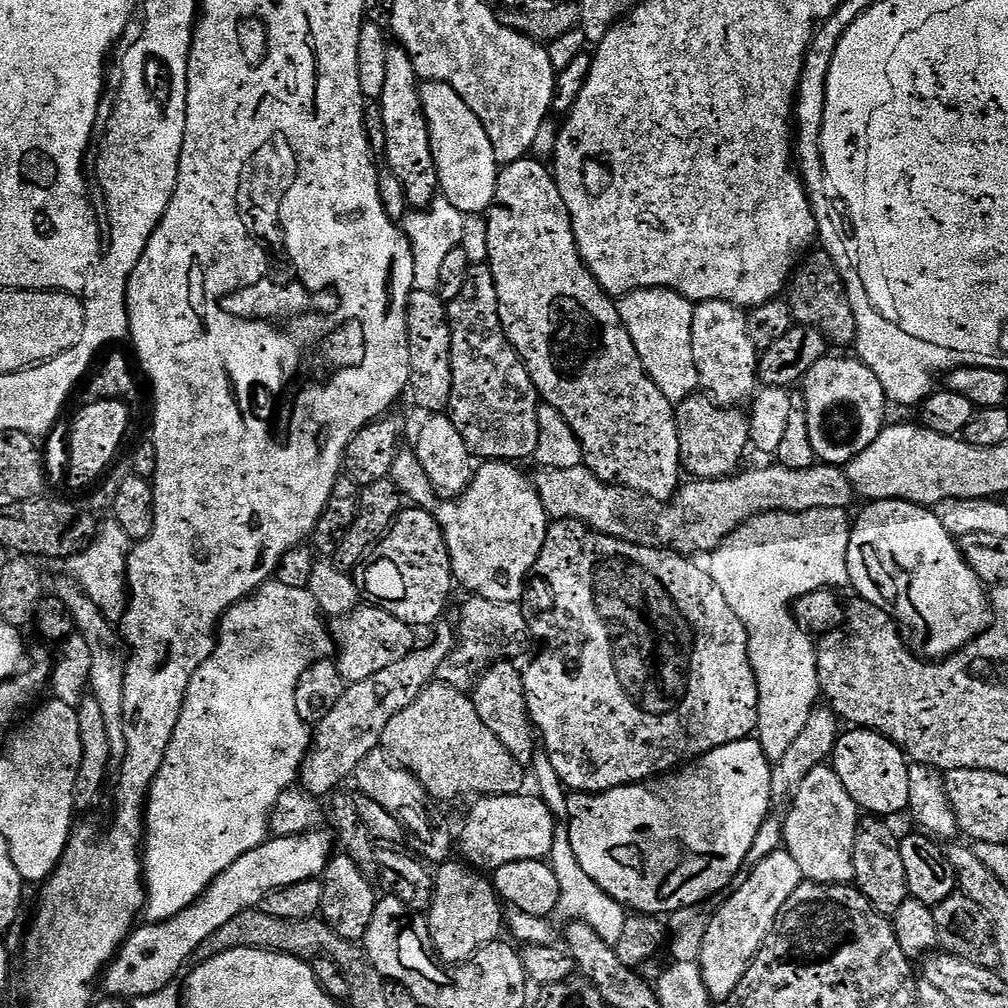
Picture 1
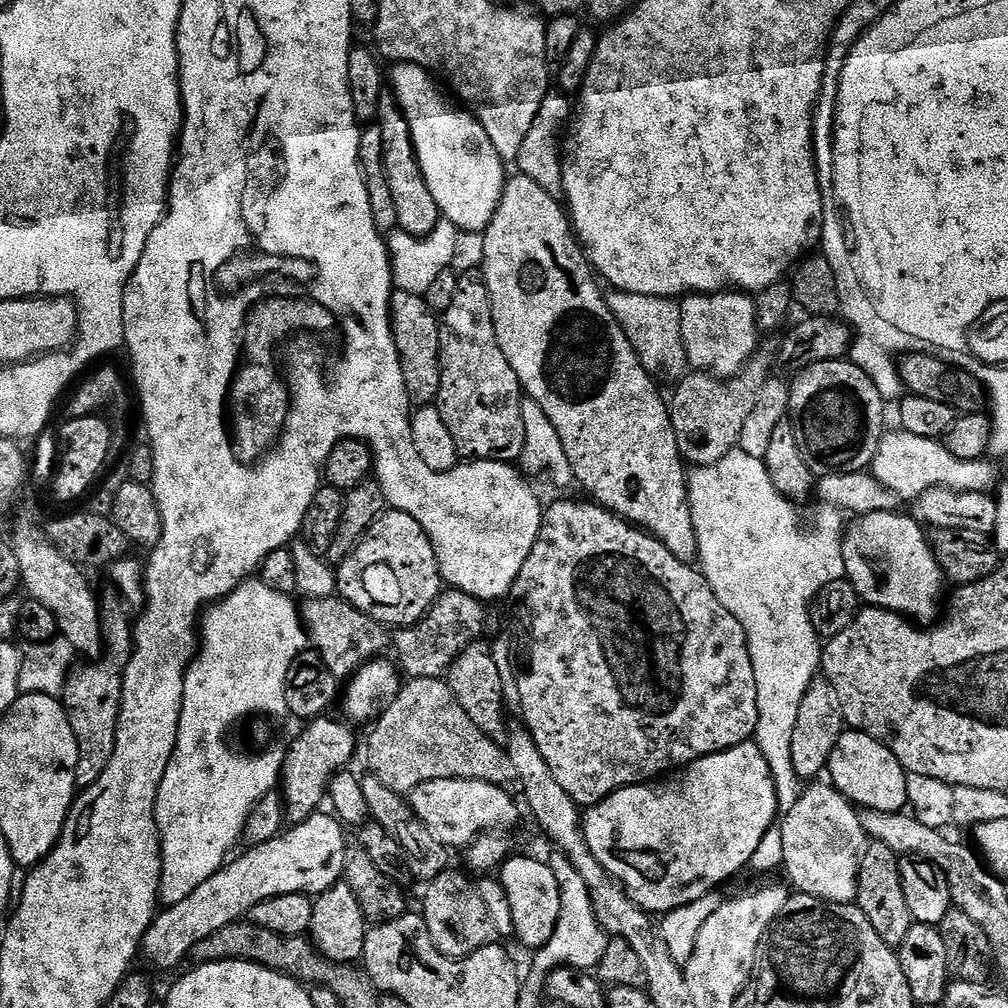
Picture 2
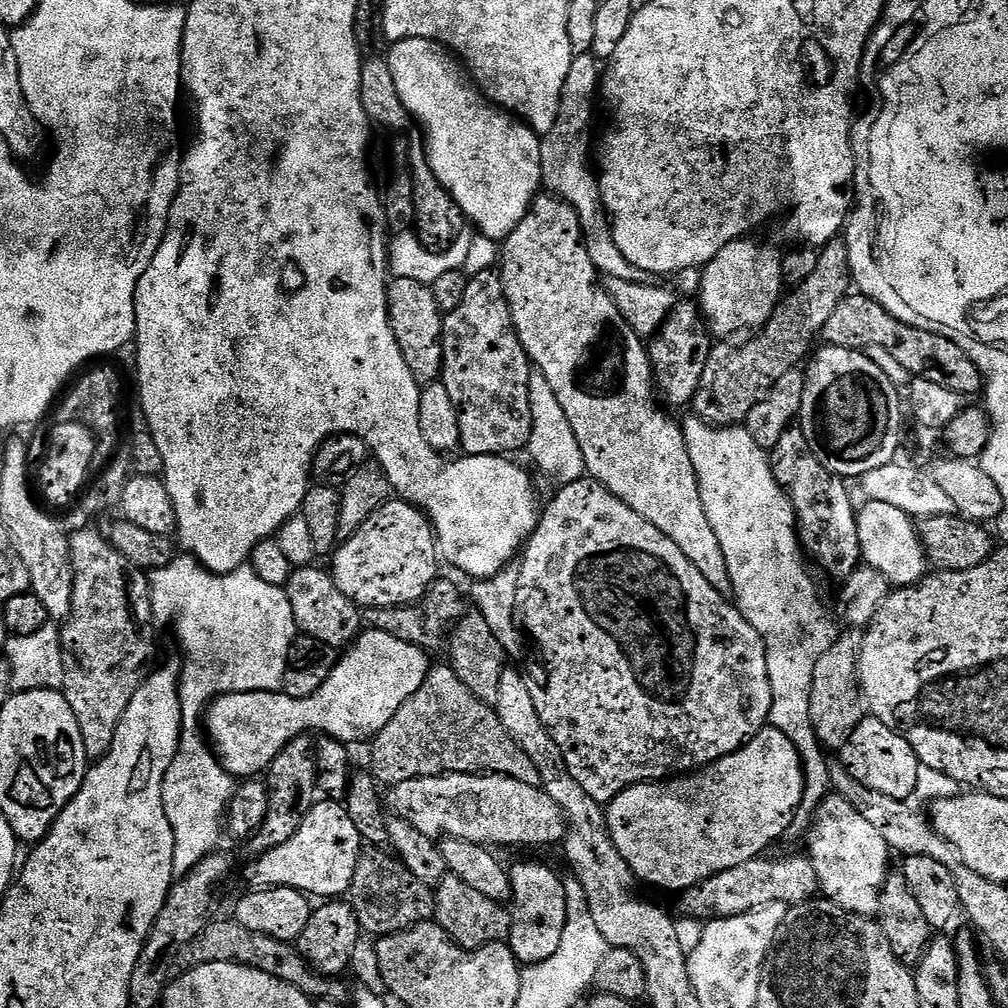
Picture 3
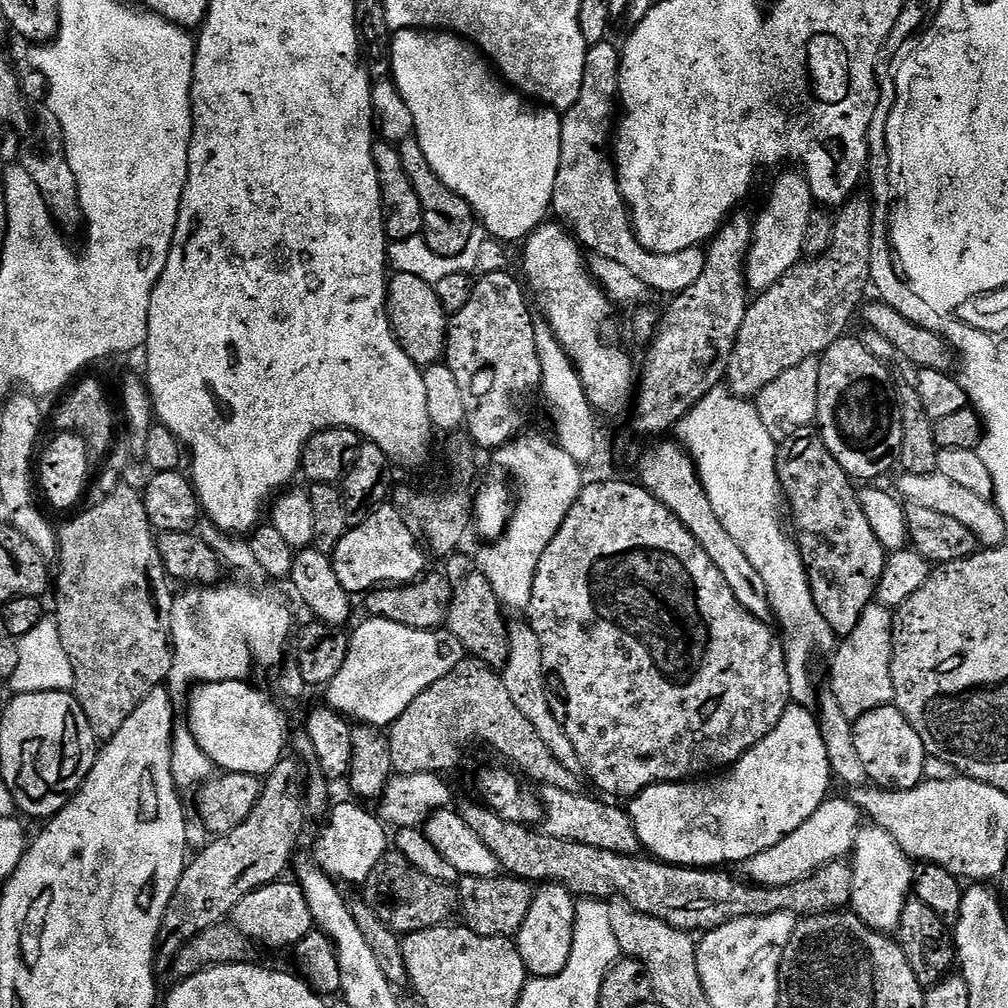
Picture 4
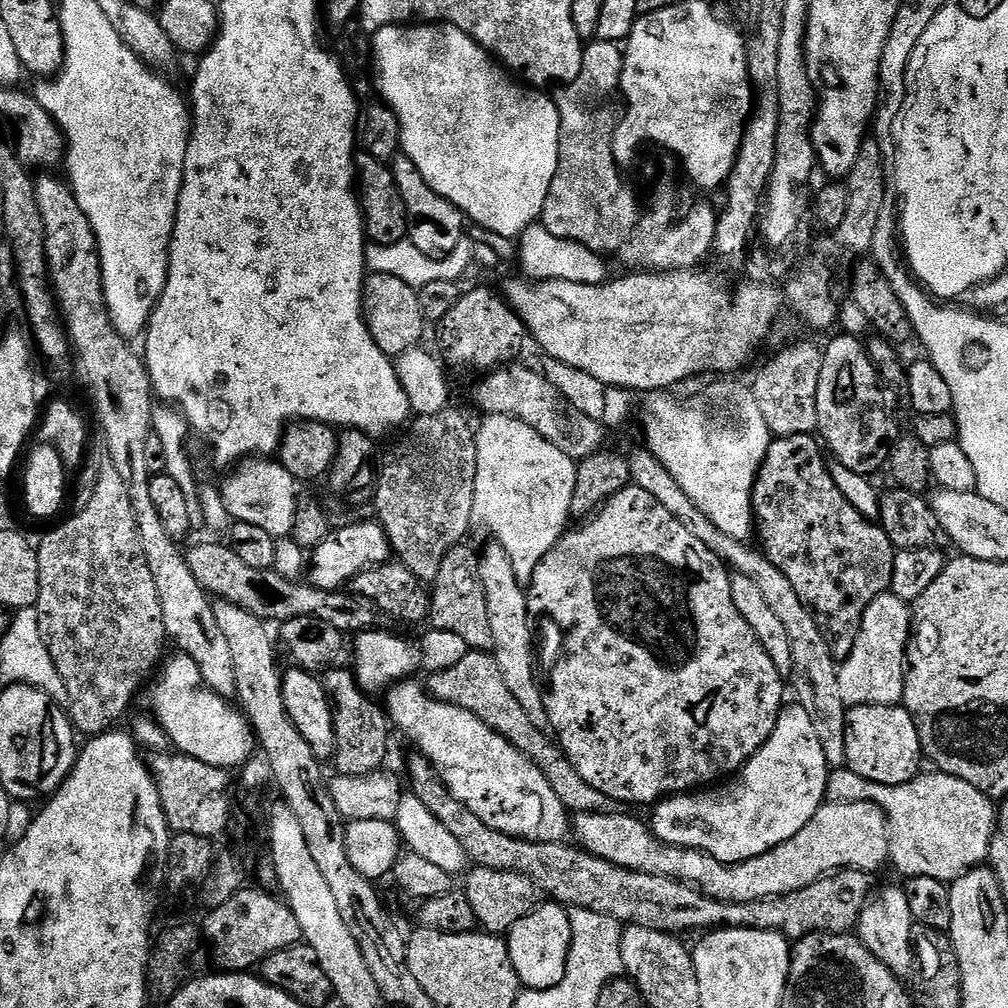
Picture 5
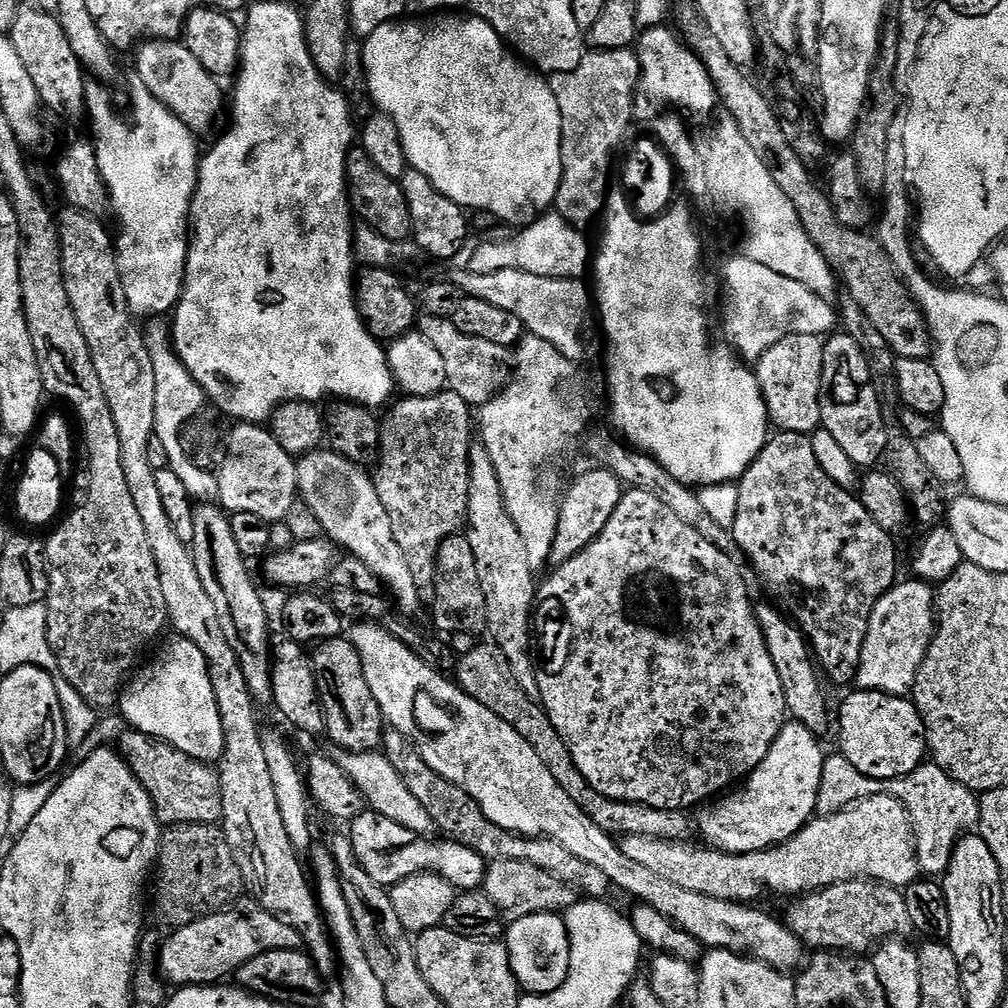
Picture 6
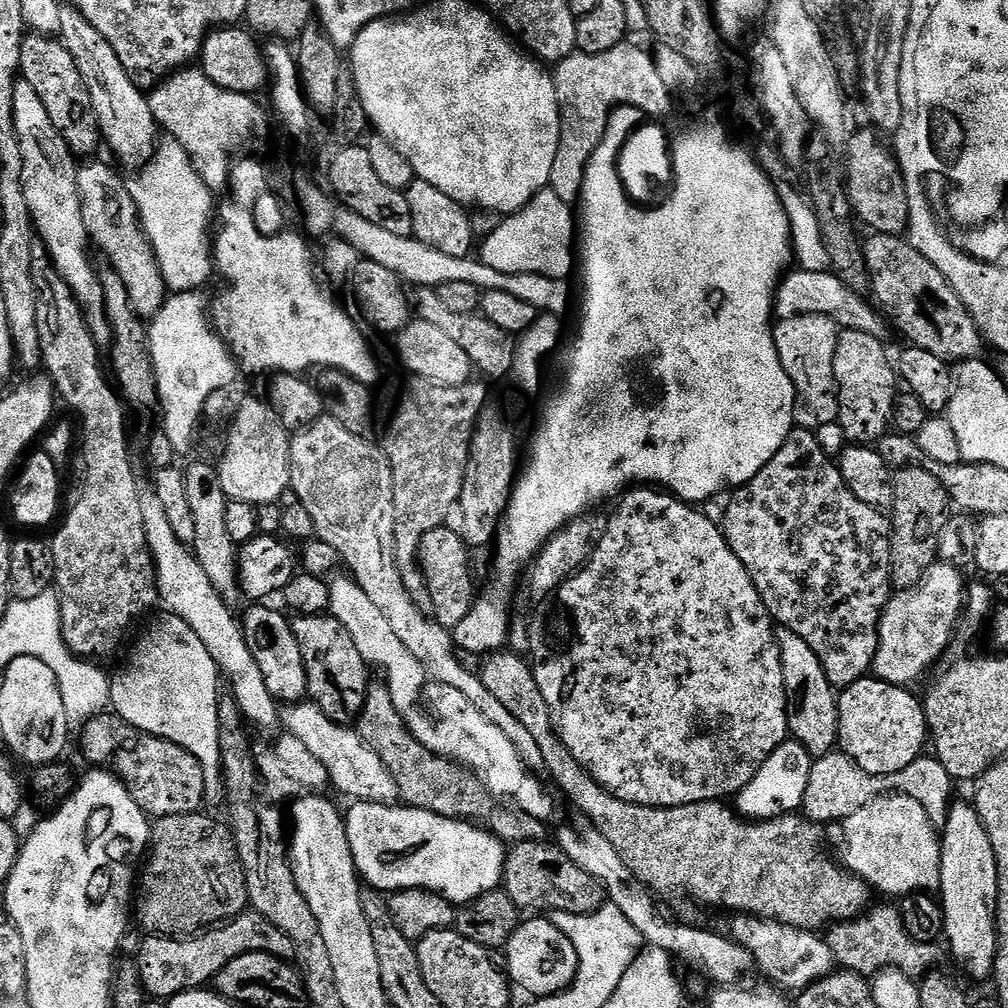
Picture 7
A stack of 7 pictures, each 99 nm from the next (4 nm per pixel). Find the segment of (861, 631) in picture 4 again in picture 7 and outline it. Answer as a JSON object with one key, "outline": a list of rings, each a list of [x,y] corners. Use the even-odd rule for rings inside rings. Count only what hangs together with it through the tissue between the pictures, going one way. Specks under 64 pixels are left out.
{"outline":[[[937,562],[912,588],[897,591],[880,615],[878,650],[873,675],[888,684],[905,687],[918,679],[948,648],[966,603],[966,579],[955,564]]]}

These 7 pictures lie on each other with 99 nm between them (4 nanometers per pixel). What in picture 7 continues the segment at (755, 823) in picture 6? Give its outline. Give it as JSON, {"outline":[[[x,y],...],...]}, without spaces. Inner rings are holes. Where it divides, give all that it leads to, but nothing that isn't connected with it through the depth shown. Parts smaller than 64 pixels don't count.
{"outline":[[[787,739],[765,762],[758,774],[735,797],[734,807],[739,815],[755,822],[776,820],[779,816],[795,813],[806,798],[806,786],[810,782],[810,770],[814,757],[797,740]]]}

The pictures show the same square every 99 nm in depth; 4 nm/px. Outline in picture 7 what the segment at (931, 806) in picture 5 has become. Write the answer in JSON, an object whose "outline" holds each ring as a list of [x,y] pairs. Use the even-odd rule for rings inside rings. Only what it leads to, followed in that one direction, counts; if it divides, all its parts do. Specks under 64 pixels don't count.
{"outline":[[[833,750],[827,752],[825,756],[817,756],[813,759],[802,812],[812,823],[828,826],[831,820],[843,822],[850,814],[862,810],[862,806],[866,806],[871,800],[877,800],[880,796],[903,794],[918,798],[918,802],[926,806],[934,822],[943,822],[947,820],[950,805],[954,800],[952,787],[954,781],[951,774],[943,768],[939,760],[928,754],[921,755],[920,759],[906,766],[906,770],[898,774],[875,776],[858,767],[852,759],[844,755],[843,751]]]}

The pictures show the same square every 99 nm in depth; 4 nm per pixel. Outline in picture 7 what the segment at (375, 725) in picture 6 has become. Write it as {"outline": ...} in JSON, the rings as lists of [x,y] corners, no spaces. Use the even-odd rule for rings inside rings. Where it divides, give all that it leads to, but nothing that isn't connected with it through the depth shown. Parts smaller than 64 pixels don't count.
{"outline":[[[328,614],[297,615],[292,620],[292,629],[302,652],[307,674],[307,697],[336,724],[344,727],[353,725],[364,709],[370,687],[370,668],[360,656],[352,634],[344,624]]]}

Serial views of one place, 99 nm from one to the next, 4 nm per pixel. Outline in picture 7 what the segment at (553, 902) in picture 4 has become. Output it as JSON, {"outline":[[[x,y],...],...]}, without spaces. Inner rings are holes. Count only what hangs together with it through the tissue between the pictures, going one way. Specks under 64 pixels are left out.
{"outline":[[[525,919],[517,928],[516,933],[510,938],[506,949],[508,964],[506,972],[510,977],[511,983],[517,989],[521,988],[524,992],[529,992],[529,997],[539,998],[541,996],[555,996],[556,993],[564,991],[565,988],[572,987],[572,982],[580,970],[580,958],[576,953],[570,938],[558,926],[554,926],[551,919],[528,920]]]}

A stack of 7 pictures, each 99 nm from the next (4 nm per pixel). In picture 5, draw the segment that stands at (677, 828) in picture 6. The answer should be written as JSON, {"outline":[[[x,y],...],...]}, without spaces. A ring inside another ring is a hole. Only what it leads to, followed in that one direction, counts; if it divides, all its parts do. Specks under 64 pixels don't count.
{"outline":[[[469,650],[462,662],[454,662],[441,672],[433,672],[427,677],[426,688],[429,693],[442,703],[452,704],[454,707],[461,707],[462,710],[472,711],[479,720],[486,722],[498,734],[502,734],[512,745],[525,752],[535,764],[546,774],[550,786],[554,786],[554,794],[558,794],[560,801],[569,813],[579,814],[581,812],[601,812],[602,814],[613,815],[621,811],[622,805],[618,800],[610,799],[606,794],[594,790],[574,770],[574,766],[568,761],[564,749],[559,743],[548,741],[549,733],[534,726],[526,711],[518,704],[518,699],[510,692],[506,682],[503,681],[502,672],[498,662],[495,661],[491,651]]]}

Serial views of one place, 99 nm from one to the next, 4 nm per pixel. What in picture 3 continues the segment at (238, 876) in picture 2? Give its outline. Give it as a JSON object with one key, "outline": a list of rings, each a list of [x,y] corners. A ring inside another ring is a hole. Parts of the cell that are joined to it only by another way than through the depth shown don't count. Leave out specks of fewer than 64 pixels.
{"outline":[[[324,798],[313,803],[302,826],[298,826],[298,834],[294,834],[290,842],[282,842],[282,846],[261,852],[255,857],[256,861],[248,868],[248,880],[252,883],[249,885],[253,889],[296,888],[313,897],[340,898],[347,893],[354,878],[361,851],[358,829],[351,822],[345,805]]]}

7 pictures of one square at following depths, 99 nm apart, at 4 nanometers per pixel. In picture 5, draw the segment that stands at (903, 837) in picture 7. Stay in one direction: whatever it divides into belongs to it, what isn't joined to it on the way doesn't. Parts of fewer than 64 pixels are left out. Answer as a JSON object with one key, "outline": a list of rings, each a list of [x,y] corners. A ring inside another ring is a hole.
{"outline":[[[826,802],[816,811],[814,818],[810,818],[810,822],[806,822],[806,826],[794,834],[794,838],[774,846],[766,854],[758,854],[758,858],[737,864],[723,864],[718,862],[718,858],[697,848],[679,848],[662,842],[645,821],[643,824],[636,816],[624,815],[621,811],[613,815],[579,813],[574,820],[575,843],[592,856],[616,864],[619,868],[677,880],[727,904],[758,902],[762,898],[794,894],[834,872],[855,870],[875,874],[883,864],[889,863],[892,850],[888,818],[877,804],[870,802]]]}

